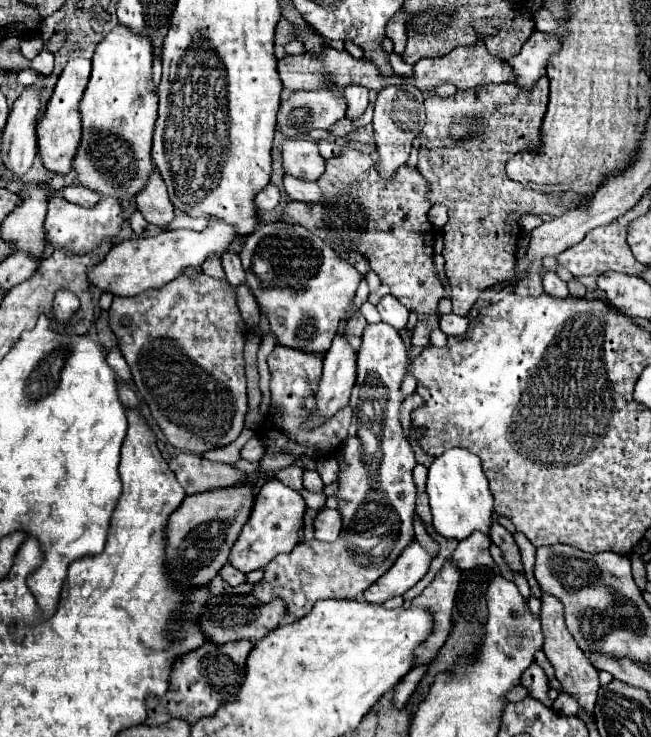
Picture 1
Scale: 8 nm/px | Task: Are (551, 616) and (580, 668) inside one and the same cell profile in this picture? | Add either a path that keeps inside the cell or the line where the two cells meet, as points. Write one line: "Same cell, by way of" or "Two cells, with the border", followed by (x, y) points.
Same cell, by way of (553, 630)

